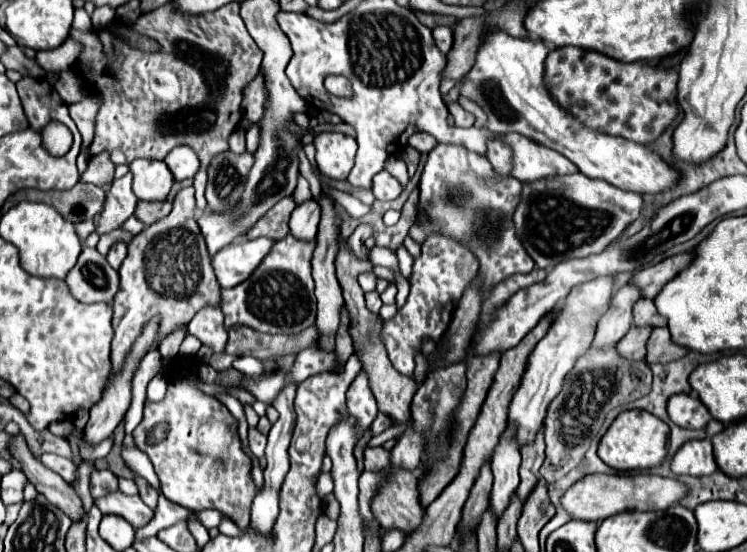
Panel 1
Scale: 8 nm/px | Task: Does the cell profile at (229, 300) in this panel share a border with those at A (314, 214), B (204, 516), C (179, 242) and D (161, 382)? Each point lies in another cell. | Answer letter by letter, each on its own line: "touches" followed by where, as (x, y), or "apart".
A: touches (301, 239)
B: apart
C: touches (220, 297)
D: apart

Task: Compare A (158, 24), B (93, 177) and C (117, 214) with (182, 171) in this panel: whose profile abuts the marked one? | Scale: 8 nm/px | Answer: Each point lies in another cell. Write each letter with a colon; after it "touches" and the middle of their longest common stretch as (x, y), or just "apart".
A: touches (193, 151)
B: apart
C: apart

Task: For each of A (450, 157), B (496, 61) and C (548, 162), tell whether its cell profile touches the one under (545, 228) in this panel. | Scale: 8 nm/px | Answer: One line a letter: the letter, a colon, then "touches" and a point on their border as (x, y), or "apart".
A: touches (515, 230)
B: touches (609, 183)
C: touches (550, 176)

